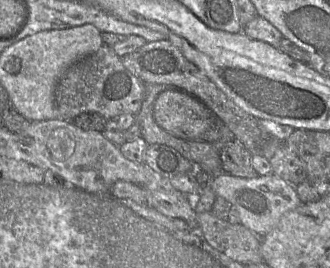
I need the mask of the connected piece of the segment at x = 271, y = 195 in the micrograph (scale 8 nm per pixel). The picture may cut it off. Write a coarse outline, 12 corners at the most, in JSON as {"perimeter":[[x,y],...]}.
{"perimeter":[[221,172],[209,186],[230,202],[227,221],[259,235],[302,204],[295,186],[272,173]]}

